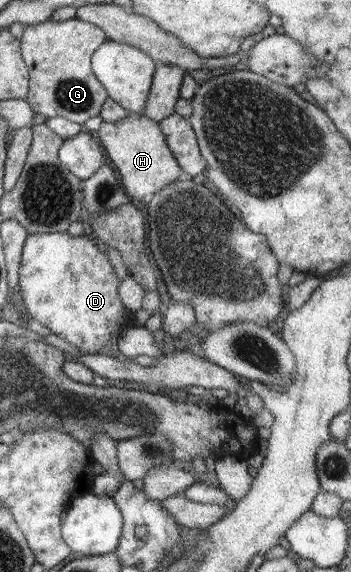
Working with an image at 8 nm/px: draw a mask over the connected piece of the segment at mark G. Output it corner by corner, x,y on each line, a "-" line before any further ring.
77,18
57,23
48,19
25,26
19,42
21,58
28,70
25,100
31,110
47,119
63,117
82,126
87,118
97,116
108,96
92,73
90,58
106,39
103,30

